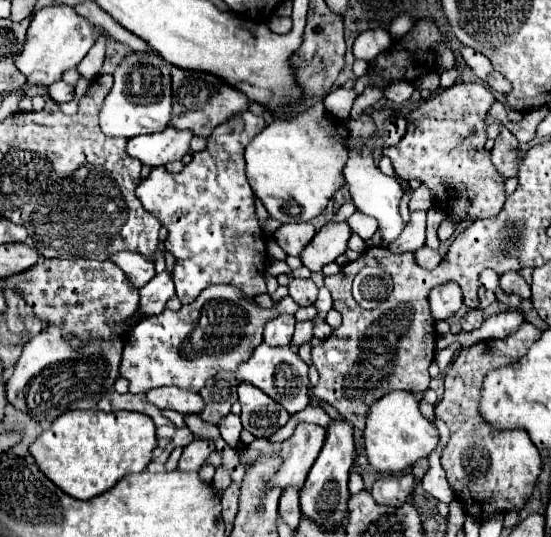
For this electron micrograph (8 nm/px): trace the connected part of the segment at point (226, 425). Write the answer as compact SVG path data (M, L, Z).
M228 414L220 424L220 434L226 440L226 444L230 444L230 448L236 448L238 440L240 440L240 432L242 432L242 424L240 424L240 416L236 414Z

